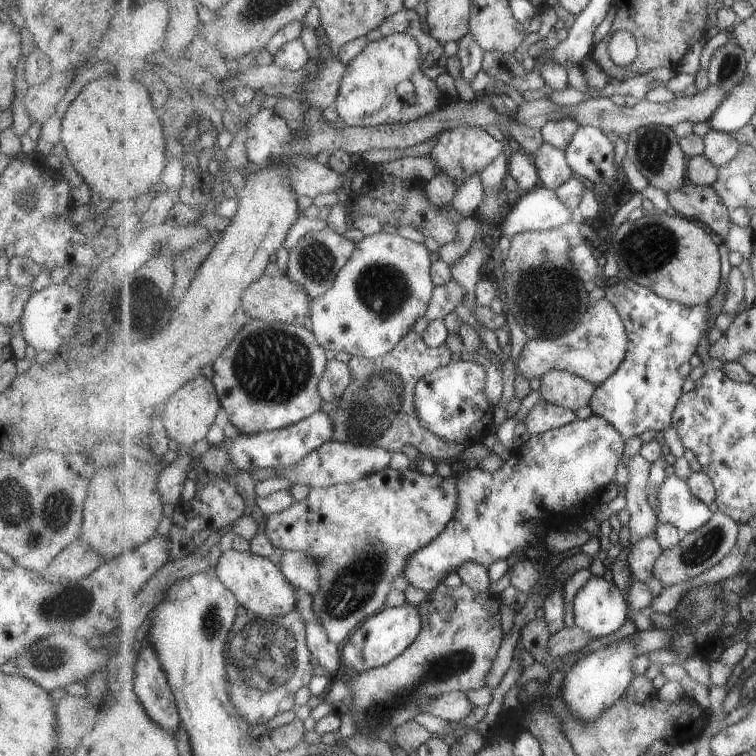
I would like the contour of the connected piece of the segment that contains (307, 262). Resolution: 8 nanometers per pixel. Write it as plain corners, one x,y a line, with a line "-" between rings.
326,228
322,231
307,232
297,245
289,251
289,262
285,274
307,292
310,301
321,297
333,288
333,281
355,253
355,242

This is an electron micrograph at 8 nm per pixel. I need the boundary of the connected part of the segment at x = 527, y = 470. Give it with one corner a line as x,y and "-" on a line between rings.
591,414
591,416
586,419
575,419
575,421
571,422
568,426
533,436
527,444
511,454
508,460
504,462
504,466
498,472
488,472
482,470
481,468
475,470
465,470
465,473
462,473
459,477
460,501
454,518
449,522
445,531
438,538
433,540
433,543
430,543
425,549
419,550
419,552
413,556
410,566
404,575
405,579
413,587
433,594
433,592
443,583
445,578
447,578
451,572
458,573
464,563
472,561
488,567
499,560
506,560
509,556
511,556
511,554
515,554
515,552
519,550
524,551
529,544
533,544
533,542
535,542
535,524
537,524
537,520
541,520
541,516
543,516
543,512
545,512
545,510
549,512
562,513
567,509
570,509
573,505
579,506
579,508
583,510
584,506
588,509
589,505
593,506
593,503
597,502
596,496
598,496
610,482
615,482
616,480
615,470
617,470
619,460
621,460
621,454
623,454
623,450
625,450
625,443
626,438
616,429
616,427
614,427
610,422
607,422
607,420
605,420
602,416

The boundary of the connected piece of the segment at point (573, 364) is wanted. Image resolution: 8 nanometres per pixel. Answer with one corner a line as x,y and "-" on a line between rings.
605,296
598,301
589,302
589,308
575,330
555,339
528,339
523,345
524,348
515,361
515,374
521,374
528,380
540,379
549,370
560,369
600,385
623,364
628,349
628,330
617,307

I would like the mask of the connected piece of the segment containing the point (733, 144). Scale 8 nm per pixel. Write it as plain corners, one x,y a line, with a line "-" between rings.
719,129
709,131
705,140
705,156
717,166
721,168
725,164
729,164
737,158
737,154
743,144
737,142
737,138
727,132
719,132

